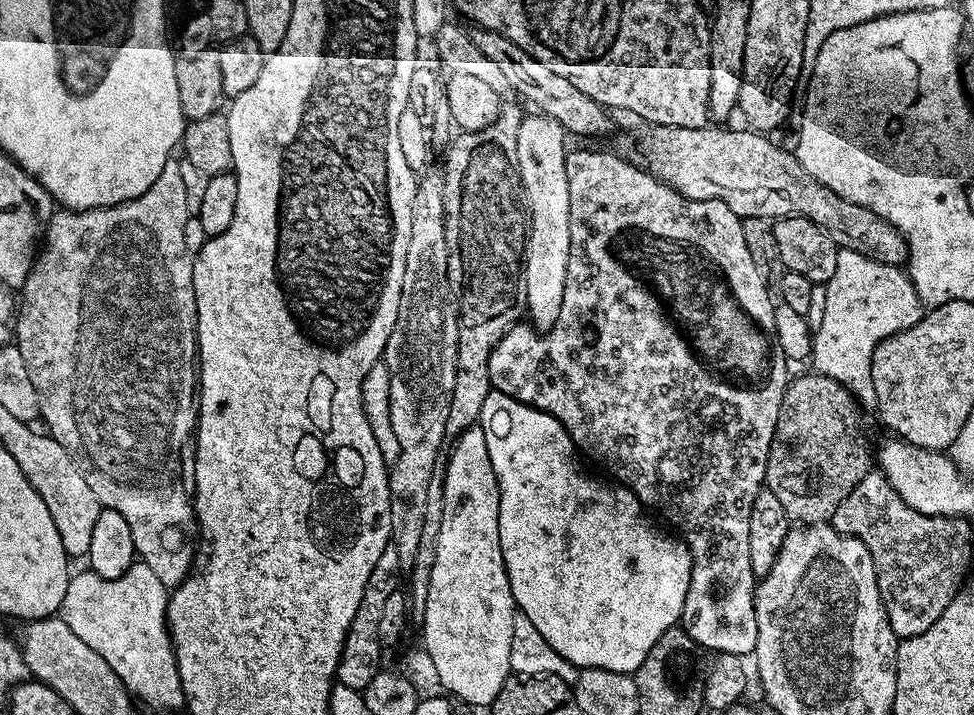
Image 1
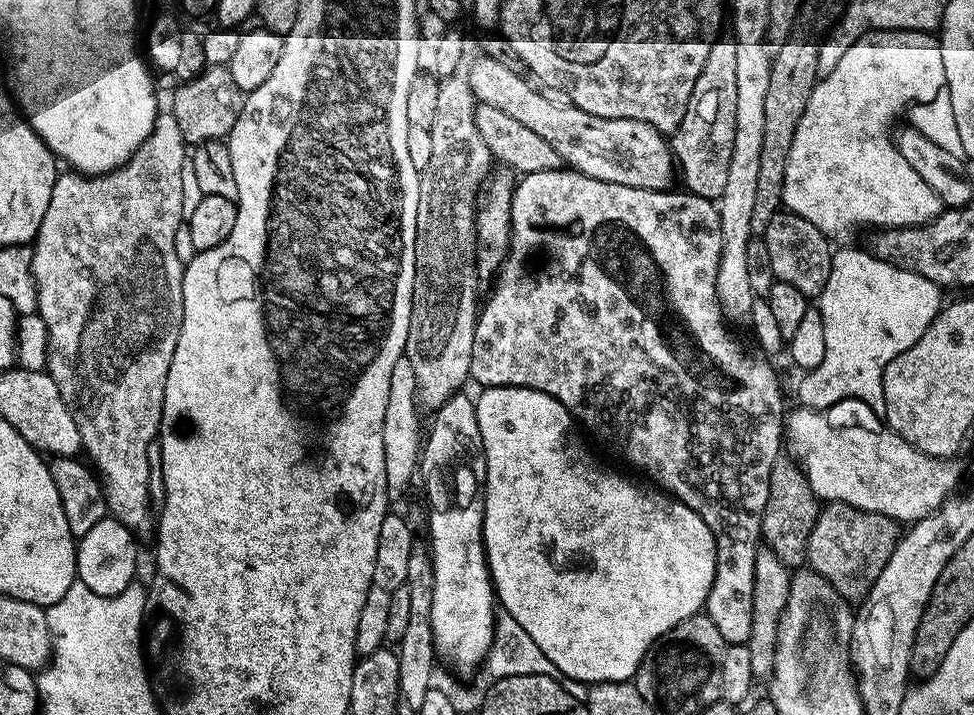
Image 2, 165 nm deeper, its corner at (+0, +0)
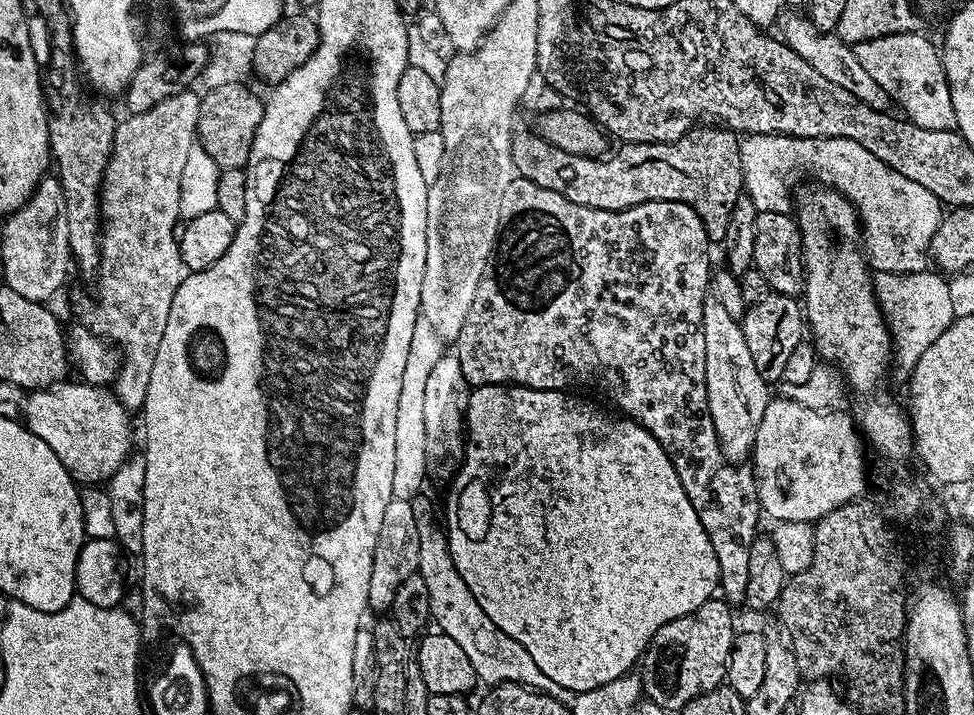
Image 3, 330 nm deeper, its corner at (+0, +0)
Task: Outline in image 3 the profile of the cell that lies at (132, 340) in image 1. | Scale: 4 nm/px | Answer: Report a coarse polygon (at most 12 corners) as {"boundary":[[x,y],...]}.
{"boundary":[[201,97],[125,115],[100,183],[96,301],[143,409],[186,275],[175,224]]}

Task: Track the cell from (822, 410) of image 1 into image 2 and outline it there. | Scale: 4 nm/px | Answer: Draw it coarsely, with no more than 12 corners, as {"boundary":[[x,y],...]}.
{"boundary":[[777,460],[760,531],[790,570],[820,517],[799,464]]}

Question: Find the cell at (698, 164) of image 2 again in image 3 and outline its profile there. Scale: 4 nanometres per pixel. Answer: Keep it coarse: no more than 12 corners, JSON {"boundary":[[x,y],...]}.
{"boundary":[[731,128],[566,154],[512,138],[515,175],[594,210],[669,200],[723,241],[742,195]]}

